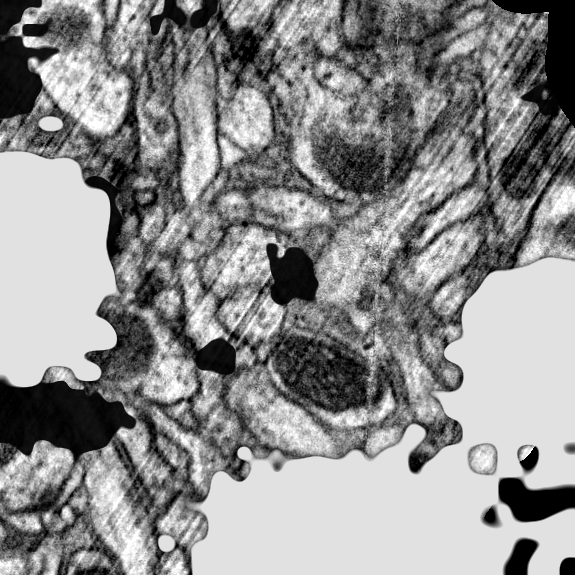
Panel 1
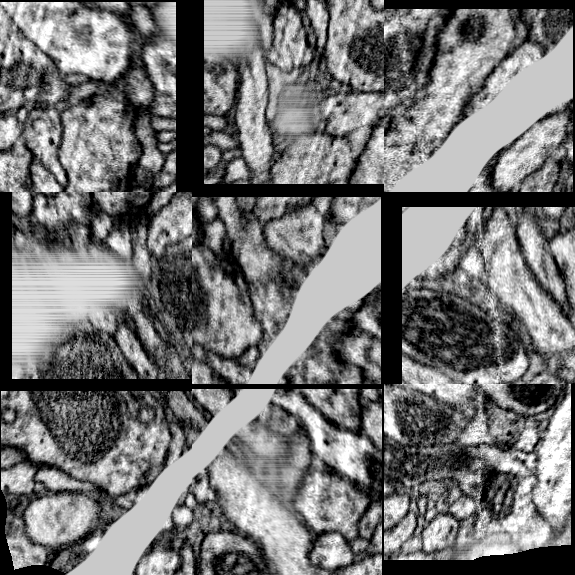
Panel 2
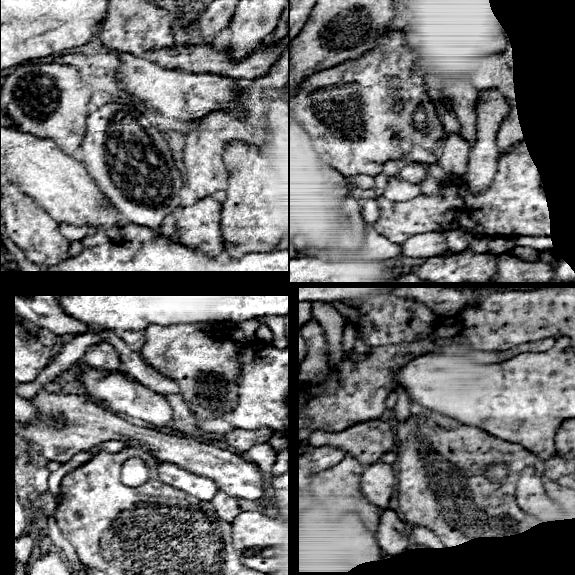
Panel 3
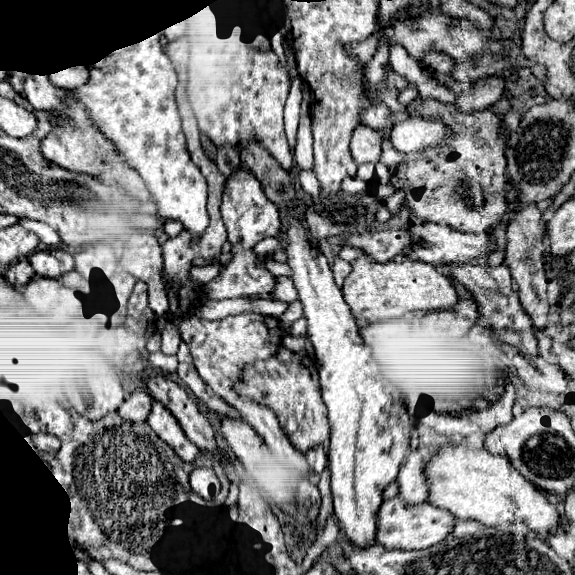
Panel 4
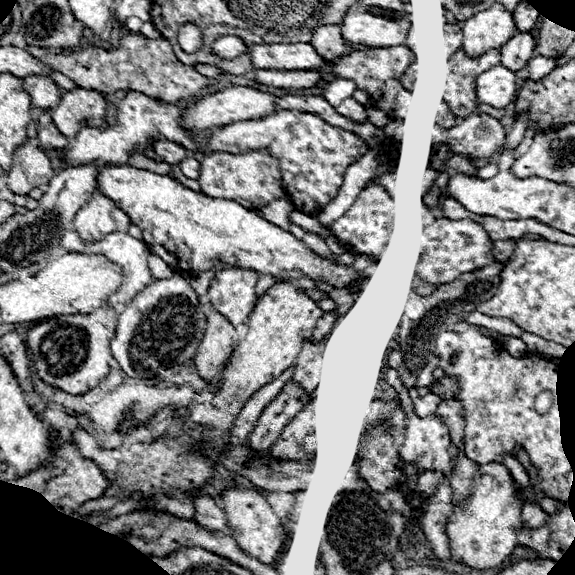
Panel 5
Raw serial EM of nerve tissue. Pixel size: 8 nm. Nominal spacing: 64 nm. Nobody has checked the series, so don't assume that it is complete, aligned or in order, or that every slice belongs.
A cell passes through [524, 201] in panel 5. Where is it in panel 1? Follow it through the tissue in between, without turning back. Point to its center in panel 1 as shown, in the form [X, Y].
[60, 31]

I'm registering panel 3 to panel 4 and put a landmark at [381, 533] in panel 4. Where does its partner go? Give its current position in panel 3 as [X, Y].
[40, 259]

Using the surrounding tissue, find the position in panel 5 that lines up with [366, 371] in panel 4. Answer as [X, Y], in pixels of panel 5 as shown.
[226, 250]

